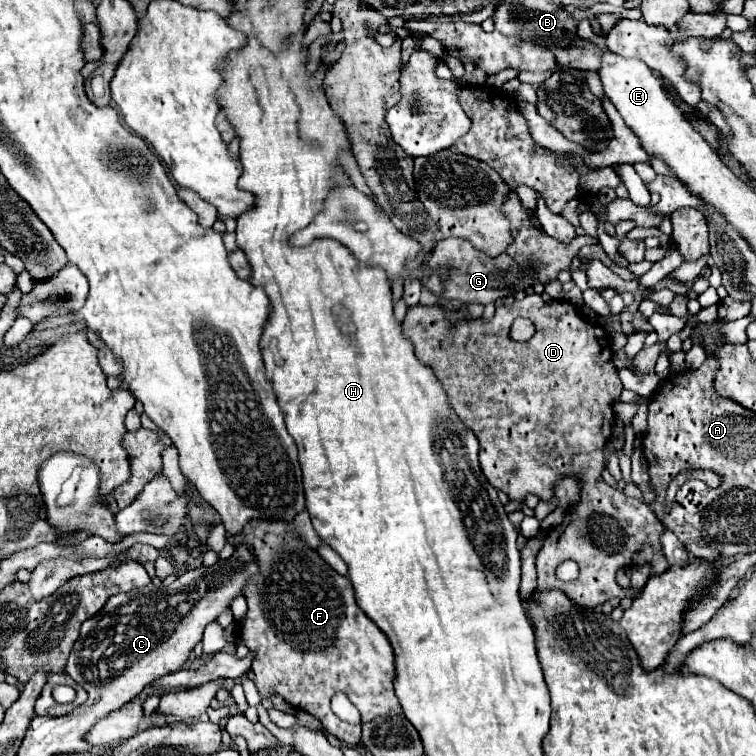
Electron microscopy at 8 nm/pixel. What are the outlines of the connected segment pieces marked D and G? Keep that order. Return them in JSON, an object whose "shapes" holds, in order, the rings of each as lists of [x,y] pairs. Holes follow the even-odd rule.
{"shapes":[[[[533,293],[523,301],[515,301],[511,307],[499,307],[489,323],[481,323],[479,319],[467,323],[461,321],[459,313],[449,309],[441,309],[437,305],[415,305],[409,307],[405,315],[403,335],[413,343],[417,359],[429,365],[437,381],[441,381],[453,411],[469,429],[473,429],[475,437],[479,439],[481,470],[495,489],[501,489],[513,501],[523,501],[527,495],[537,495],[541,501],[549,503],[553,499],[555,483],[565,475],[575,477],[581,483],[579,501],[565,513],[563,523],[549,531],[539,551],[537,593],[559,589],[575,605],[593,609],[611,597],[637,597],[639,589],[621,587],[617,583],[617,569],[651,565],[651,575],[661,575],[669,569],[661,547],[661,535],[665,533],[665,527],[653,515],[651,507],[645,501],[629,497],[621,489],[607,485],[601,477],[605,469],[605,445],[607,439],[611,439],[615,421],[613,403],[619,399],[623,385],[611,361],[613,351],[609,345],[609,335],[599,323],[581,319],[577,309],[565,299],[545,303],[539,295]],[[517,317],[533,321],[535,335],[529,341],[519,343],[509,337],[511,323]],[[567,559],[579,565],[579,577],[571,583],[555,579],[555,567]]],[[[509,193],[509,199],[503,203],[503,213],[511,221],[511,233],[513,233],[513,243],[505,249],[505,253],[497,257],[489,257],[483,253],[477,253],[477,249],[463,239],[449,237],[443,239],[435,245],[429,265],[451,265],[451,275],[445,285],[445,299],[455,299],[461,303],[495,303],[515,291],[527,291],[533,287],[535,281],[549,283],[555,281],[559,271],[567,271],[571,261],[577,257],[579,249],[585,245],[595,245],[597,239],[591,235],[577,235],[569,243],[561,243],[553,237],[549,237],[543,229],[541,223],[537,221],[537,215],[525,209],[515,193]]]]}

